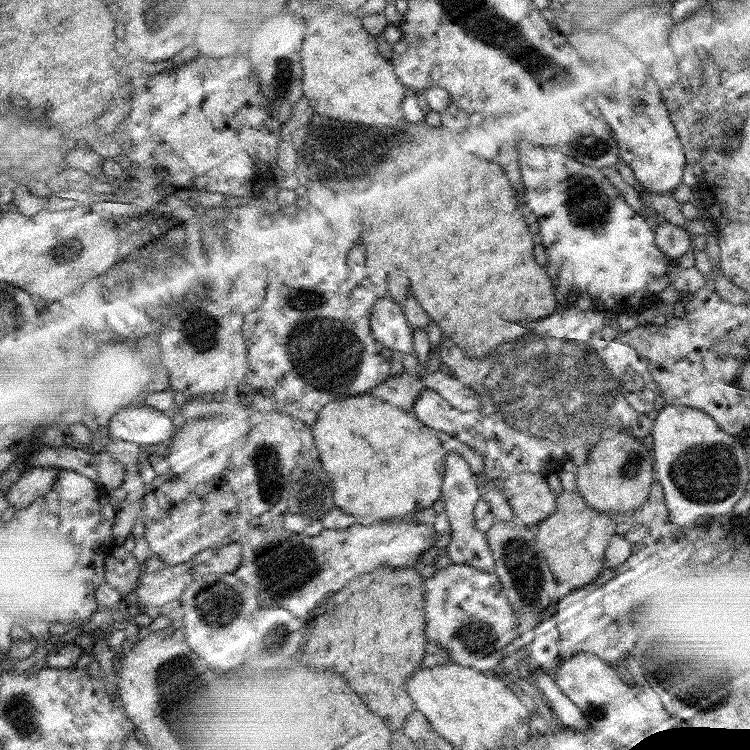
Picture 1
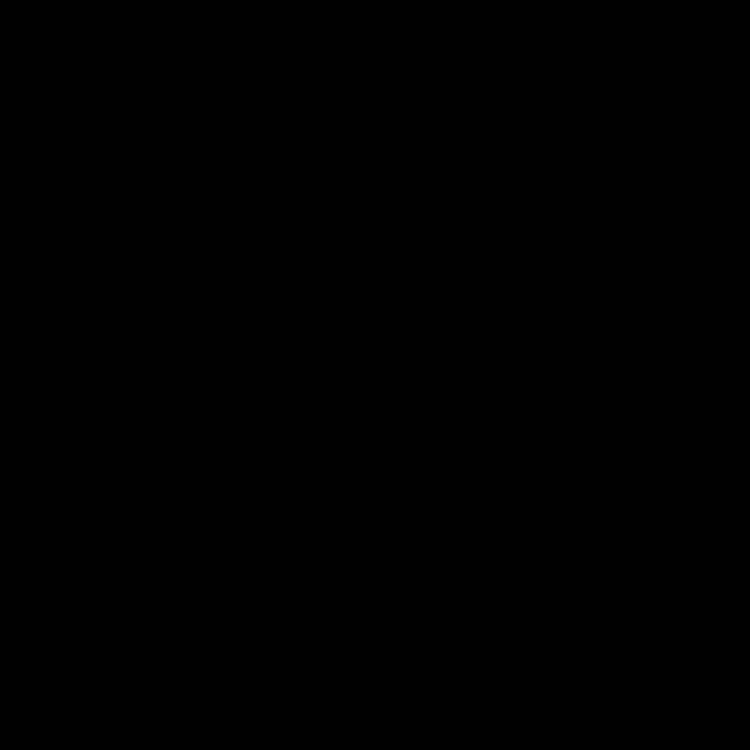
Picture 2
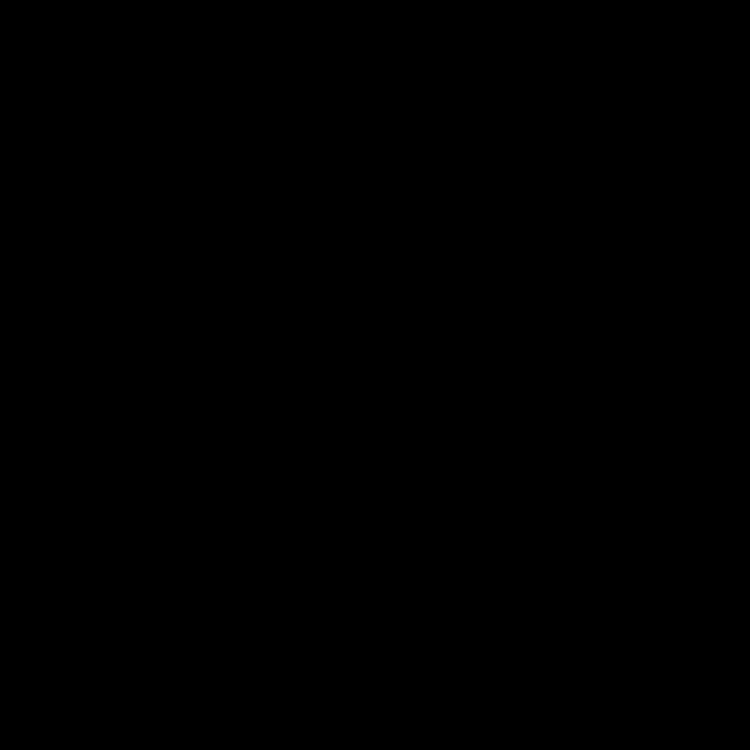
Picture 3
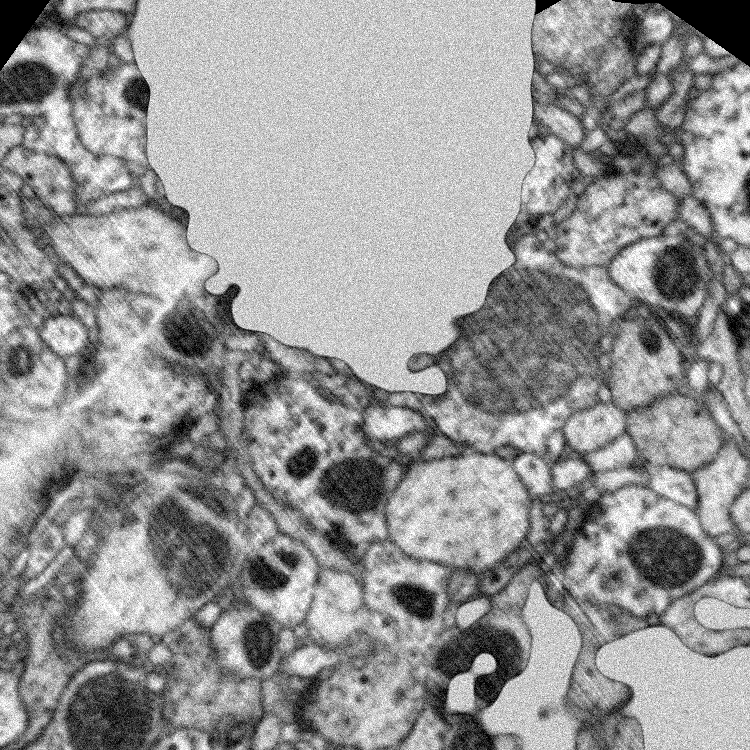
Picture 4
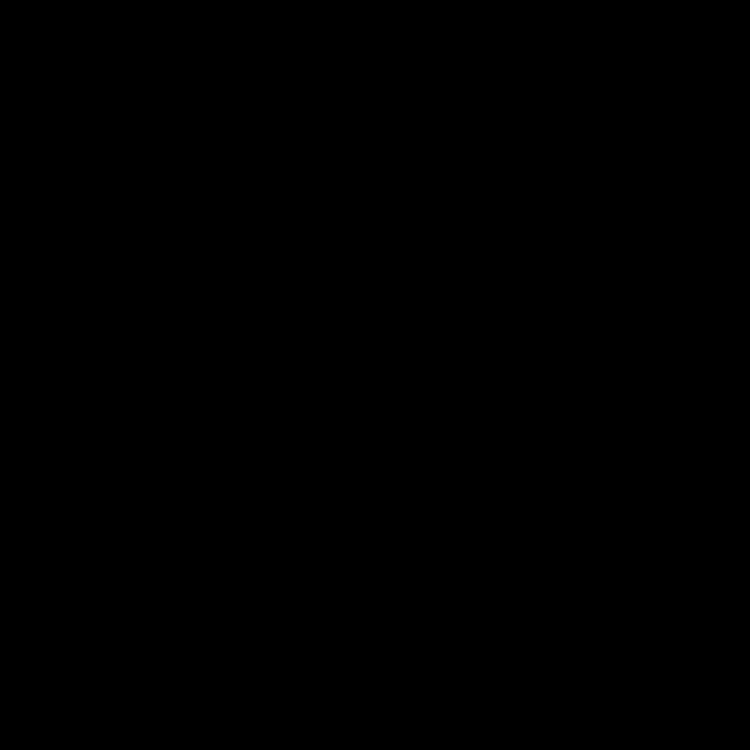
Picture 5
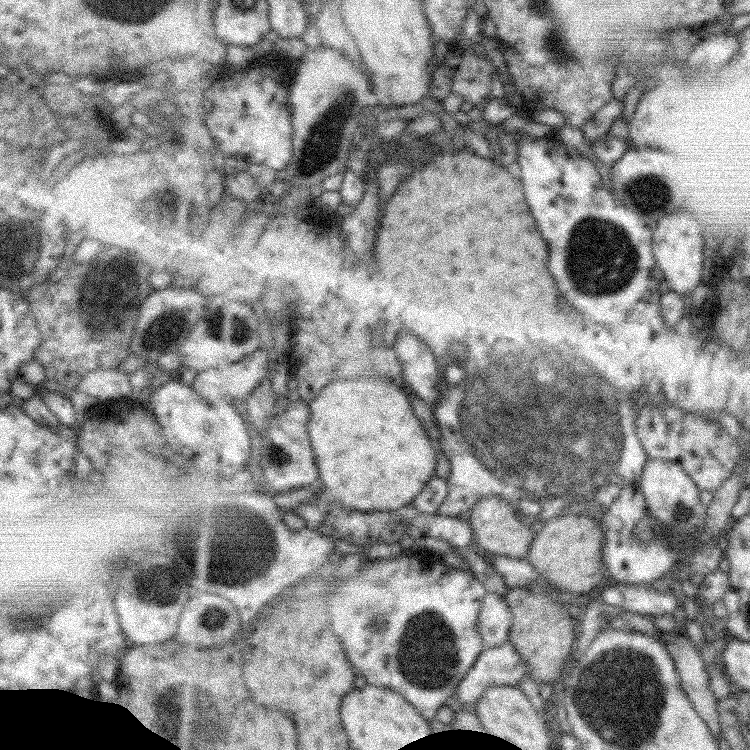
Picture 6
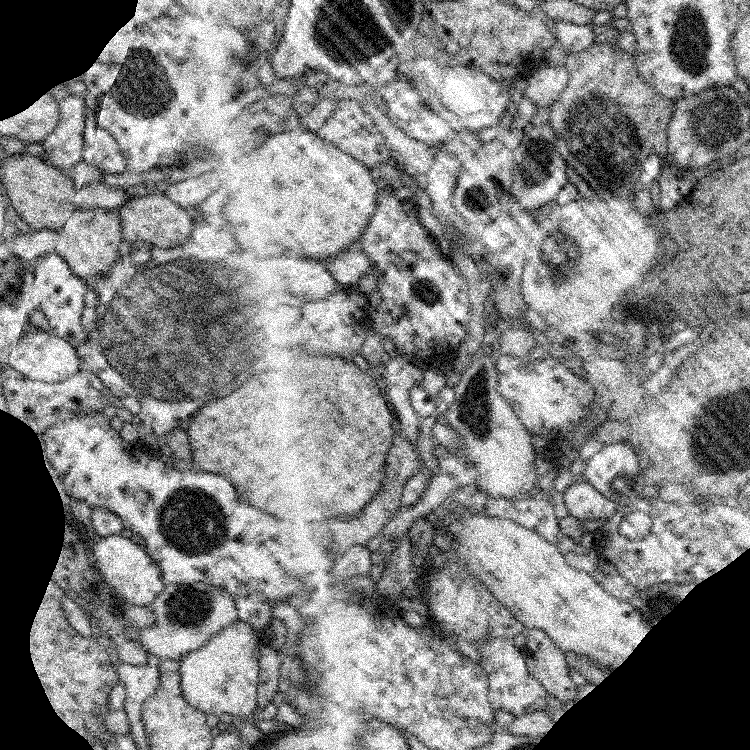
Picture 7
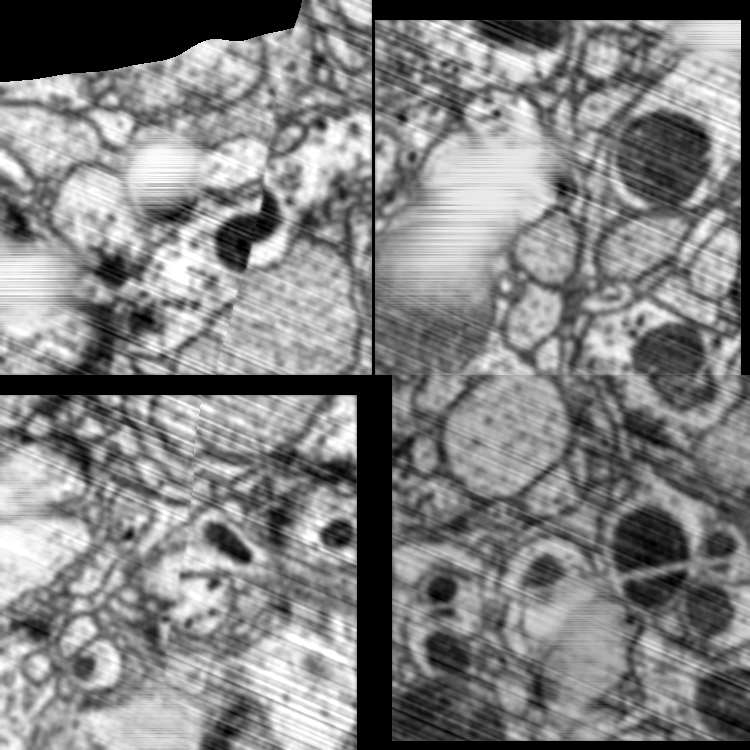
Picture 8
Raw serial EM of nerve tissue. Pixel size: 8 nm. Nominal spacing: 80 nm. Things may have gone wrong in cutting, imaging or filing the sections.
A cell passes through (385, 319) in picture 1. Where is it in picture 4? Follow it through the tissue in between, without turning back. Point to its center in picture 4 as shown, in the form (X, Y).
(384, 423)

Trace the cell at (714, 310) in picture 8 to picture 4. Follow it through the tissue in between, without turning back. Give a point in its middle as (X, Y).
(720, 483)

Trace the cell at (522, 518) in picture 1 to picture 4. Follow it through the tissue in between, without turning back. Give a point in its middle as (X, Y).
(589, 429)

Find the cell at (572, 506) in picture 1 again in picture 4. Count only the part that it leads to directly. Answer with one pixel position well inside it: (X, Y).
(676, 429)

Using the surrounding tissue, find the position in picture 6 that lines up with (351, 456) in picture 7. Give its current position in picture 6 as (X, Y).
(443, 195)

